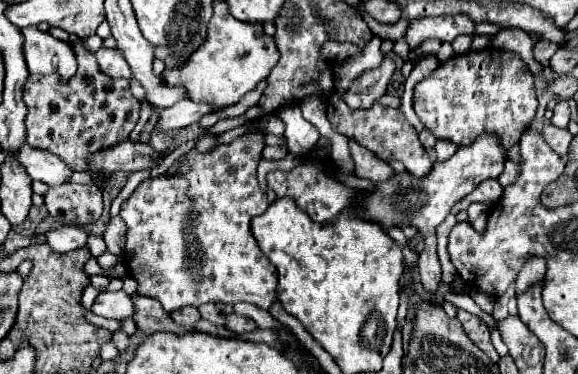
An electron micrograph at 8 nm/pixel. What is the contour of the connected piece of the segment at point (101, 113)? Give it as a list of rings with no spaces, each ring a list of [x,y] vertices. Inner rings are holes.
[[[79,38],[71,42],[71,48],[79,54],[73,78],[63,82],[57,72],[47,76],[29,74],[23,84],[23,102],[27,106],[27,144],[59,156],[73,172],[87,172],[93,182],[107,180],[109,174],[91,170],[91,154],[125,142],[139,120],[141,104],[133,98],[129,82],[109,78],[99,70],[93,52],[89,52]]]

